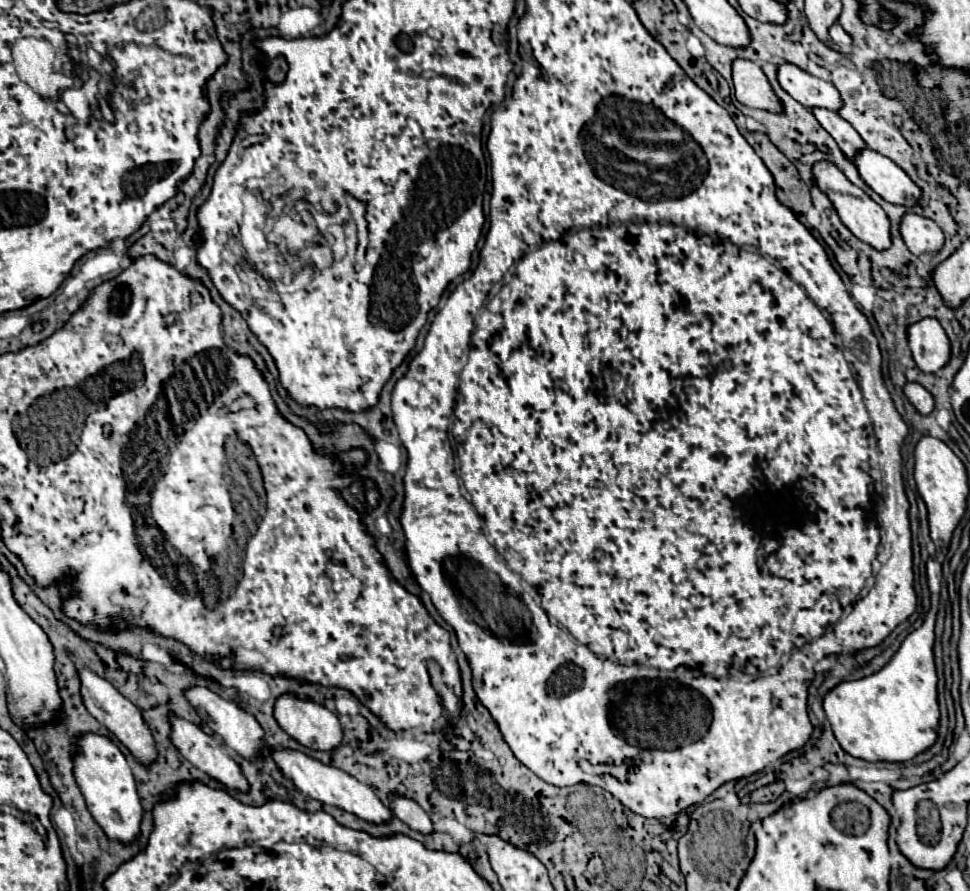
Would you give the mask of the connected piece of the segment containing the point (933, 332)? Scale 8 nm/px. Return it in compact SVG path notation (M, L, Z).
M922 319L908 331L916 365L924 373L936 373L950 361L950 339L938 319Z

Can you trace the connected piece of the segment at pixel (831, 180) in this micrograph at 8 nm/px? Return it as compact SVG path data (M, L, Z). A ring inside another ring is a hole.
M816 163L814 165L814 179L816 179L816 185L830 197L830 201L834 203L834 209L838 211L840 215L840 221L864 243L872 245L874 249L878 251L884 251L892 245L892 239L890 239L890 219L888 215L884 213L884 209L872 201L862 189L858 189L856 185L852 185L844 173L834 167L834 163Z

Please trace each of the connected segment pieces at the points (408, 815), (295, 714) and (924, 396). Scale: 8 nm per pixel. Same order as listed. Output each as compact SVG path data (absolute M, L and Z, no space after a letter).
M394 797L396 805L394 805L394 815L404 821L410 829L422 833L422 835L428 835L428 833L434 833L434 825L430 821L430 817L426 815L426 811L422 811L422 807L418 803L414 803L412 799L402 799L402 797Z
M282 695L274 703L274 717L278 725L304 747L318 749L318 751L332 751L332 749L338 749L342 743L342 727L338 717L314 701L302 701L292 695Z
M908 383L904 387L904 395L910 399L910 403L922 411L922 415L930 415L934 411L934 397L918 383Z

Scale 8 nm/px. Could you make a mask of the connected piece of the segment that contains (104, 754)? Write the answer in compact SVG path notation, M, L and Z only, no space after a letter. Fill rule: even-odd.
M94 733L80 739L80 755L74 755L74 777L78 779L78 787L86 799L86 805L102 831L110 839L130 845L140 835L142 805L132 771L116 743Z

